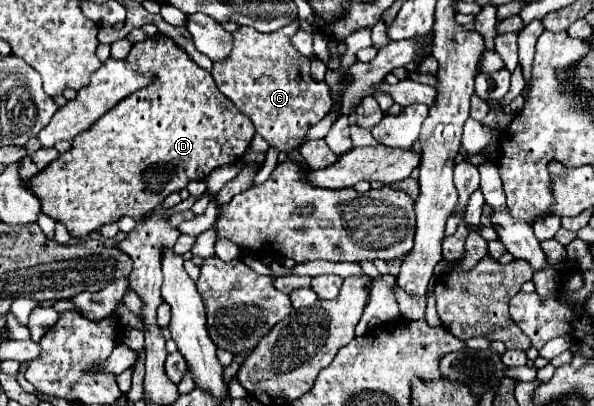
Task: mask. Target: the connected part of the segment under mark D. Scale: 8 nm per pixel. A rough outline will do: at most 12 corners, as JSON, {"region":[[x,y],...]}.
{"region":[[171,38],[155,82],[25,182],[85,238],[243,158],[253,124]]}

